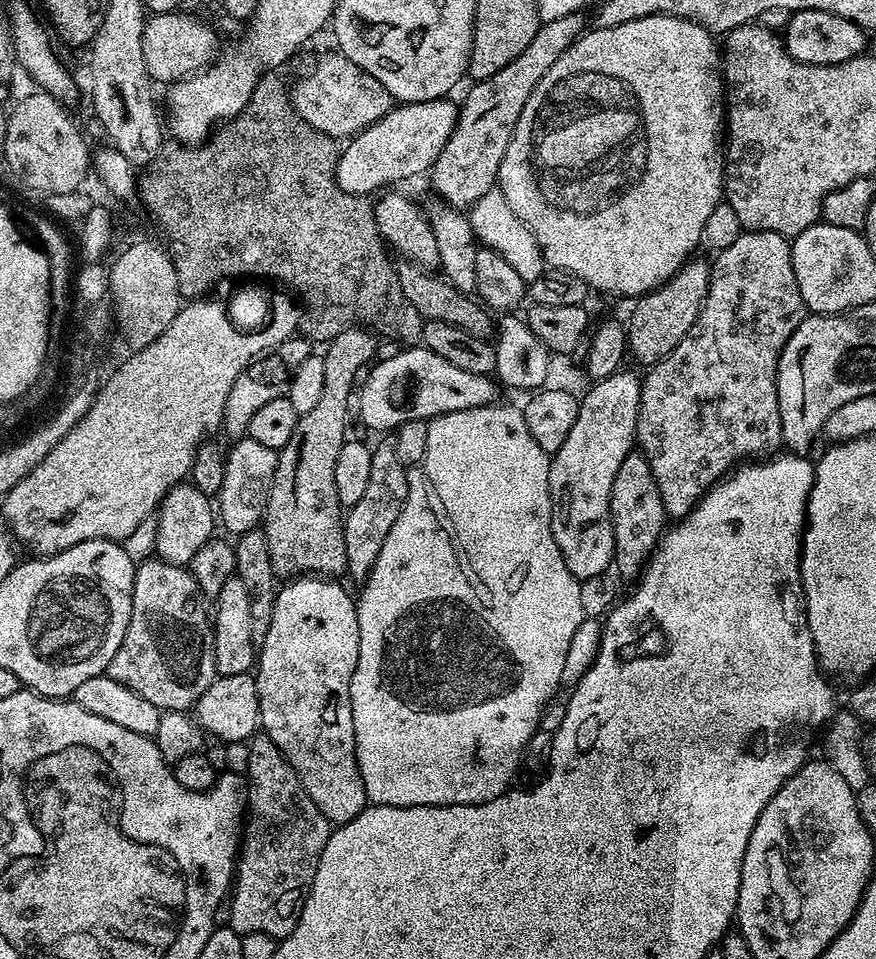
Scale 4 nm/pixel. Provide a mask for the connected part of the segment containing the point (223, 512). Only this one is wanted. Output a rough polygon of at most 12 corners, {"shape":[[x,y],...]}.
{"shape":[[237,439],[226,452],[218,520],[253,531],[264,519],[278,452]]}

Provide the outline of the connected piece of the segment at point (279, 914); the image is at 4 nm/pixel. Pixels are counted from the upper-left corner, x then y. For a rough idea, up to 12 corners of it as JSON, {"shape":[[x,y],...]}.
{"shape":[[271,738],[248,746],[227,923],[279,942],[330,821]]}

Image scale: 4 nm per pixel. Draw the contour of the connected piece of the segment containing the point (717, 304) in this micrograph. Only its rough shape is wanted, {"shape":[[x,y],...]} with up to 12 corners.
{"shape":[[741,231],[643,373],[636,444],[683,518],[781,447],[806,315],[789,237]]}

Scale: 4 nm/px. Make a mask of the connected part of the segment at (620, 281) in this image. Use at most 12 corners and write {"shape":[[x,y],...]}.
{"shape":[[717,37],[546,70],[498,177],[548,268],[639,298],[722,203]]}

